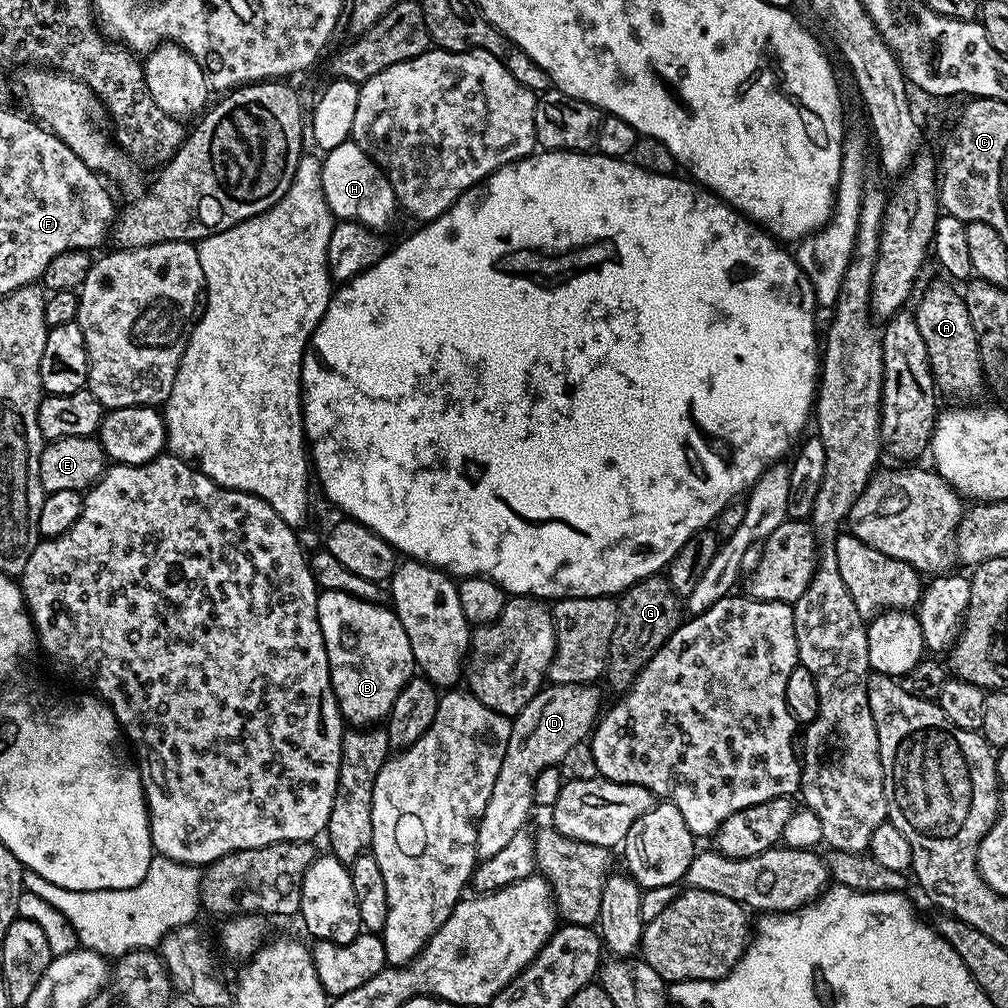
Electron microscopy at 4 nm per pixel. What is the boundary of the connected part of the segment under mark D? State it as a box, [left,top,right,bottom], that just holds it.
[476,683,601,860]

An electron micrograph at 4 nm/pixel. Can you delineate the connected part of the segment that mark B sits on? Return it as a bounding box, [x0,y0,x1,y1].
[316,591,414,726]

